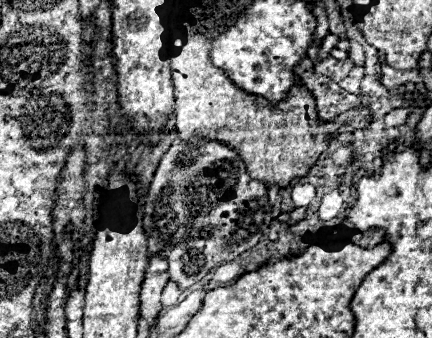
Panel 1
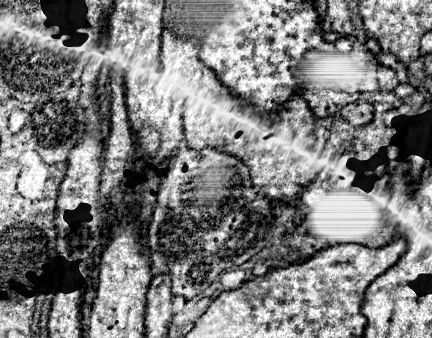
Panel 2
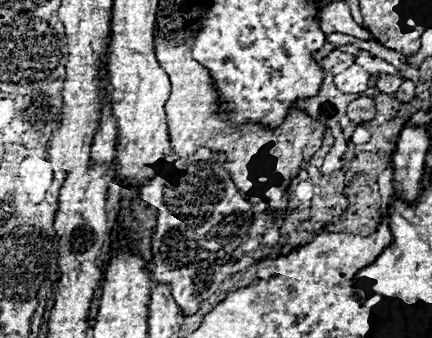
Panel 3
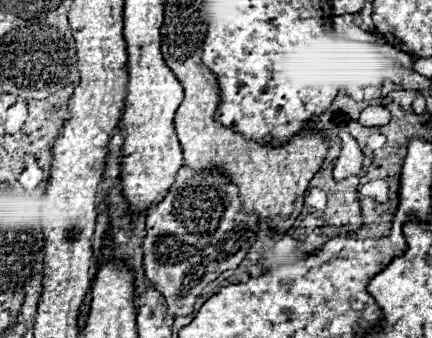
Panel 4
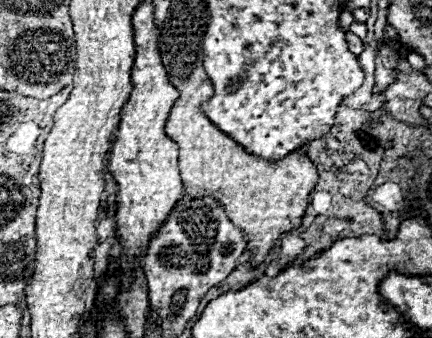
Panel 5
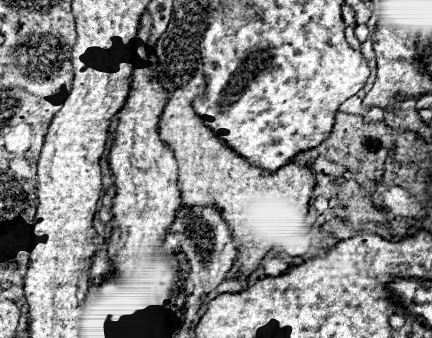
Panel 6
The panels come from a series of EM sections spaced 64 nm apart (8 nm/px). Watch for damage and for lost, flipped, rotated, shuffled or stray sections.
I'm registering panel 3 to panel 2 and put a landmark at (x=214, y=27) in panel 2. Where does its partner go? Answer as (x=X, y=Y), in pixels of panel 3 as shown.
(x=211, y=26)

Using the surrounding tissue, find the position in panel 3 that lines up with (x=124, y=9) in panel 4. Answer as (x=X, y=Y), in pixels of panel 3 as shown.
(x=114, y=4)

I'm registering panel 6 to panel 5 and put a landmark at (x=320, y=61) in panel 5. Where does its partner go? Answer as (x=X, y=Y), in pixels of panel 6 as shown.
(x=320, y=61)

